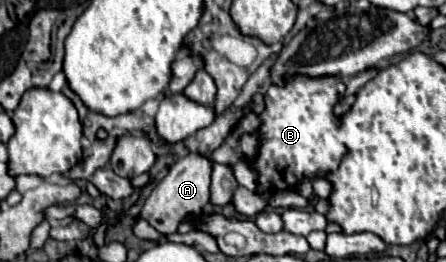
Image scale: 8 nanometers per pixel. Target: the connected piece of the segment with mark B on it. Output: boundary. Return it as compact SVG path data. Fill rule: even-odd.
M294 76L284 88L280 88L280 86L270 86L270 88L268 88L268 92L266 92L266 96L264 96L264 98L266 98L266 110L264 110L264 114L260 116L260 118L262 118L262 126L260 126L260 150L258 150L258 158L252 162L252 166L254 166L254 168L258 170L258 174L260 174L260 188L262 188L262 190L286 190L286 188L294 188L294 186L300 182L302 176L312 178L312 176L316 174L316 176L322 176L322 178L324 178L326 172L338 168L342 156L346 154L346 146L344 146L344 144L340 142L340 138L338 138L338 118L334 118L332 108L334 108L334 104L340 100L342 92L344 92L344 84L342 84L340 78L306 78L306 76Z

